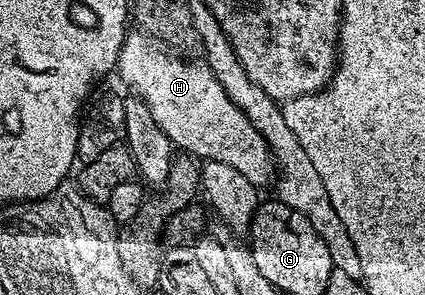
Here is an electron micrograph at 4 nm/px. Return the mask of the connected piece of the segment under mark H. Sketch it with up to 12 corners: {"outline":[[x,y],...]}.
{"outline":[[128,33],[118,77],[174,147],[272,181],[266,140],[207,65]]}

